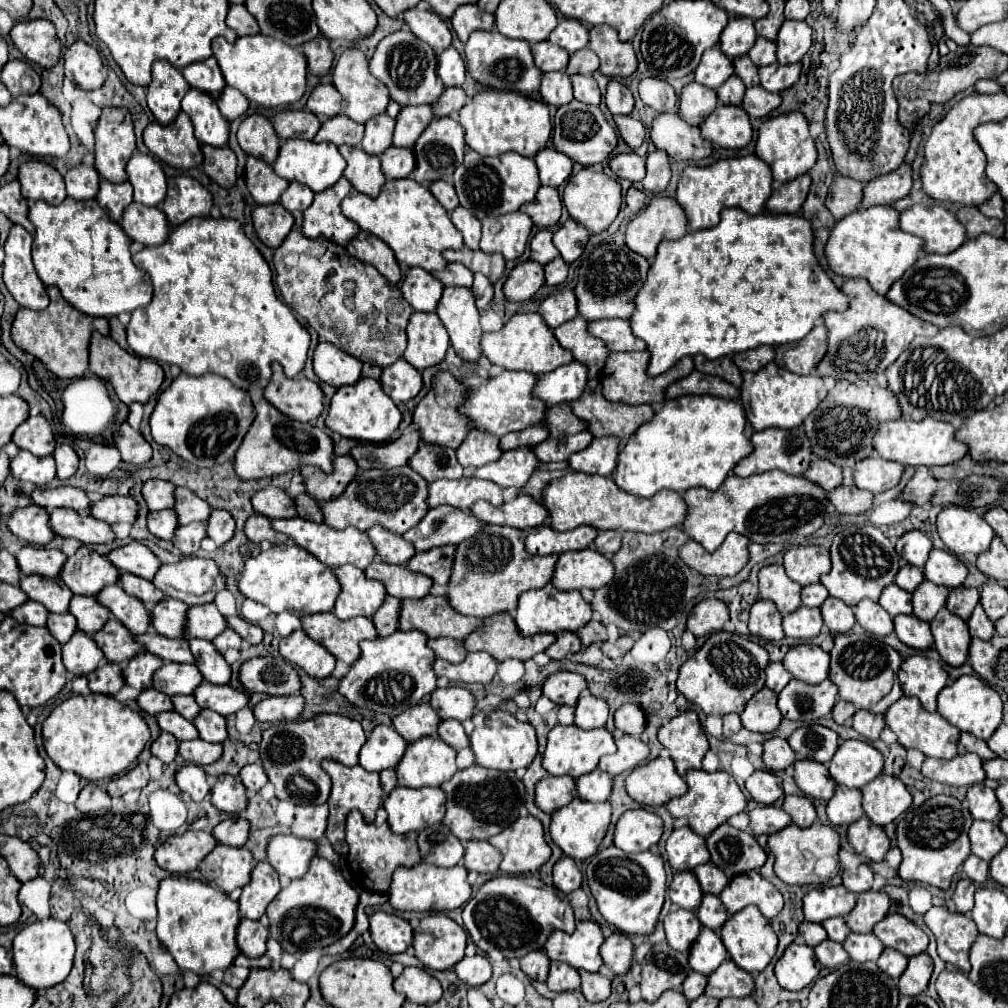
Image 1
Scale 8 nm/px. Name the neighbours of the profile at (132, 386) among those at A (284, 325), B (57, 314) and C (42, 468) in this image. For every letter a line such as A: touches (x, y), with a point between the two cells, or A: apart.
A: touches (145, 357)
B: touches (88, 351)
C: apart

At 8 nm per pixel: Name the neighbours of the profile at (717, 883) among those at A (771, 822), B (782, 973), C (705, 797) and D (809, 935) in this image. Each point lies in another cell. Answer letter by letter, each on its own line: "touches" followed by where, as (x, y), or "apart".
A: apart
B: apart
C: apart
D: apart

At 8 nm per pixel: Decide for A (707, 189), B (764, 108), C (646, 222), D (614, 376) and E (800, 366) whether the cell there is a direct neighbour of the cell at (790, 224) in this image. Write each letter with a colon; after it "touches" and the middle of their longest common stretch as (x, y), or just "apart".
A: touches (720, 214)
B: apart
C: touches (667, 239)
D: touches (666, 370)
E: touches (799, 339)

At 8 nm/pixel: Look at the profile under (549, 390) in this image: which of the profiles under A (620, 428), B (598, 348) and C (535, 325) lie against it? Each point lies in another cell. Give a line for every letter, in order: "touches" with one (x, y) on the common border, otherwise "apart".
A: touches (581, 395)
B: touches (584, 365)
C: touches (556, 368)

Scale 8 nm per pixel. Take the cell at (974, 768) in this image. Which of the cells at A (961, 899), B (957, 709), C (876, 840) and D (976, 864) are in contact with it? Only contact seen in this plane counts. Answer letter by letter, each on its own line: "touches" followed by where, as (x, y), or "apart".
A: apart
B: apart
C: apart
D: apart

